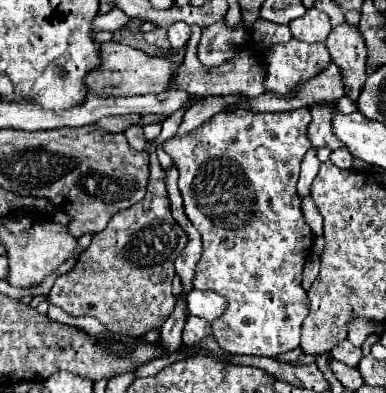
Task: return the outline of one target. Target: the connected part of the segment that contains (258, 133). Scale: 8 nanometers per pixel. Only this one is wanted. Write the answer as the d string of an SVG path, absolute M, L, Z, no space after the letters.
M301 107L301 109L293 109L293 111L283 111L283 113L253 113L253 111L221 111L217 115L213 115L211 119L207 119L203 125L199 125L195 131L191 131L185 137L172 137L163 143L165 153L175 161L177 169L179 169L179 189L183 195L183 203L185 203L185 215L189 217L189 221L197 227L197 231L201 233L203 239L203 255L197 267L197 277L193 279L195 289L211 289L221 293L223 297L227 297L229 307L223 313L223 317L213 321L213 335L217 339L217 343L221 345L221 349L225 349L227 353L239 353L239 355L263 355L263 357L275 357L281 355L285 351L291 351L295 347L299 347L299 331L301 331L301 323L309 311L309 299L305 289L301 287L301 271L305 265L305 259L311 251L313 245L313 233L309 229L309 225L305 223L303 215L301 215L301 201L297 197L297 179L299 179L299 165L303 155L311 149L311 143L307 141L307 125L311 121L309 109Z

